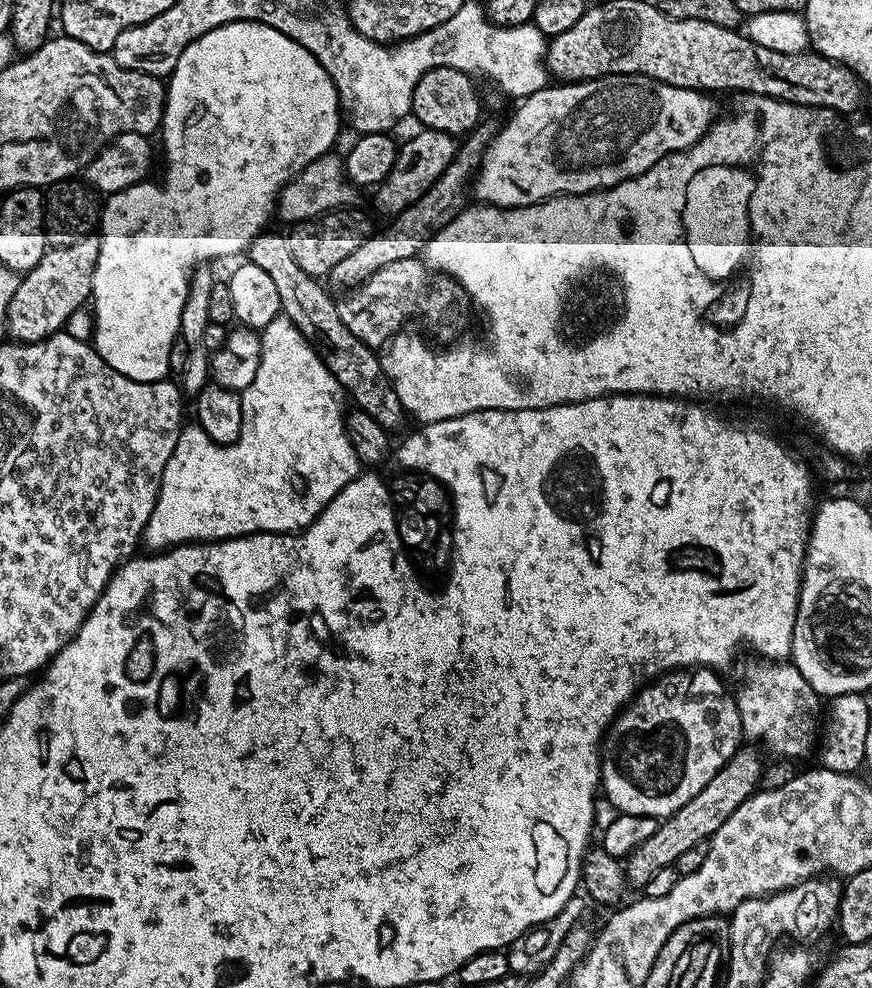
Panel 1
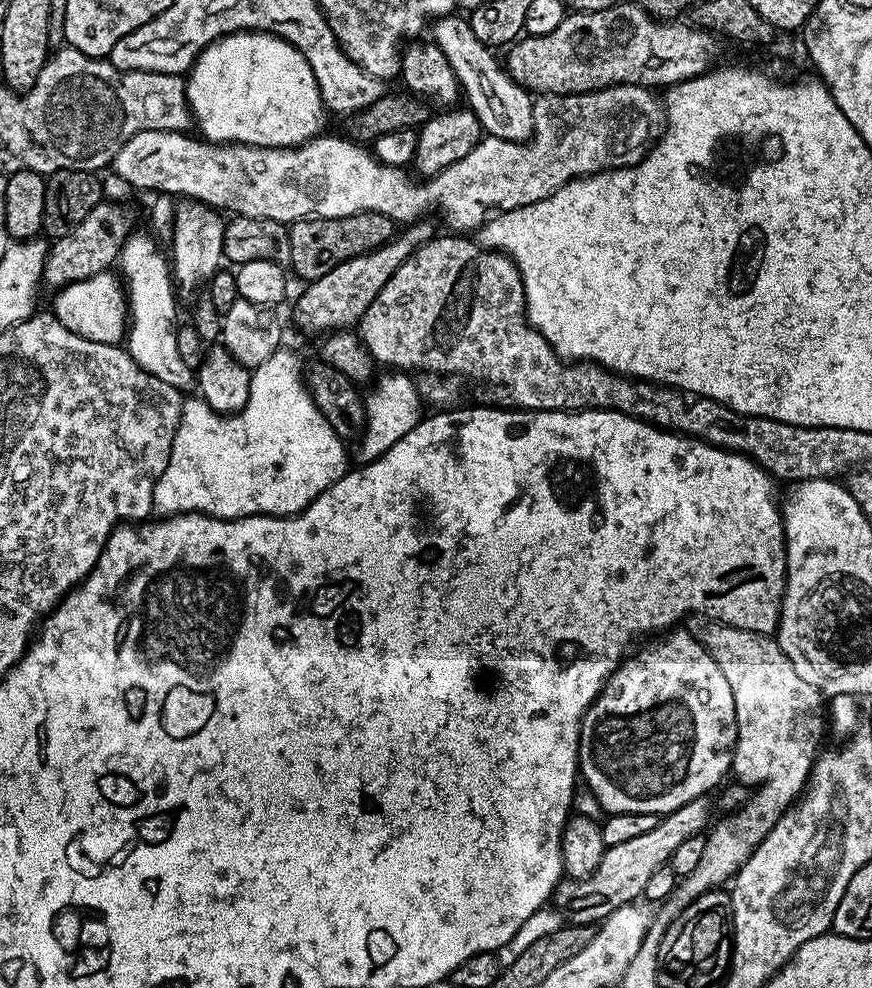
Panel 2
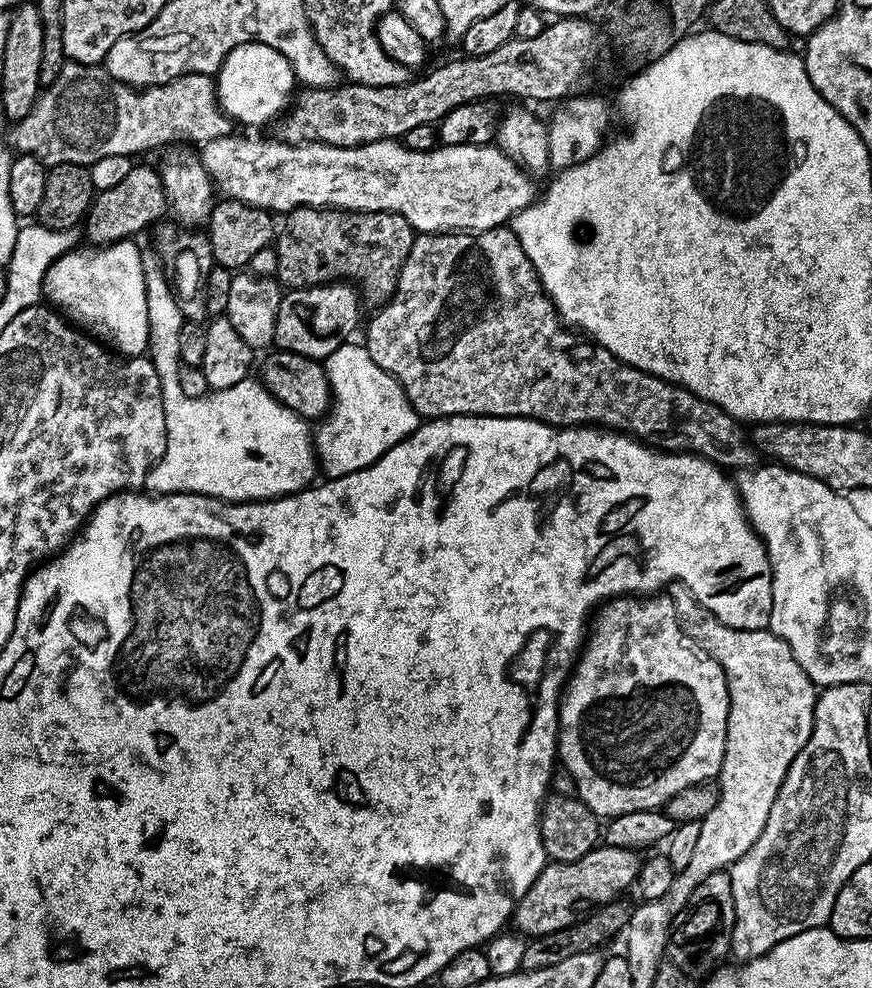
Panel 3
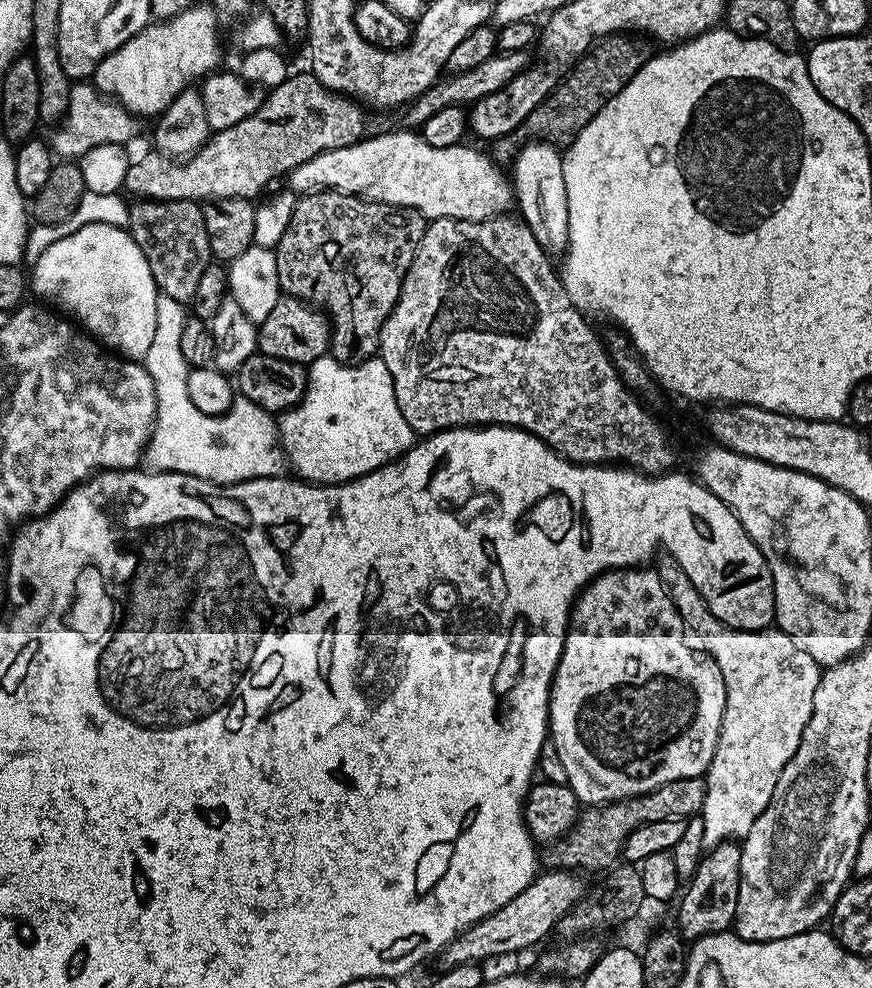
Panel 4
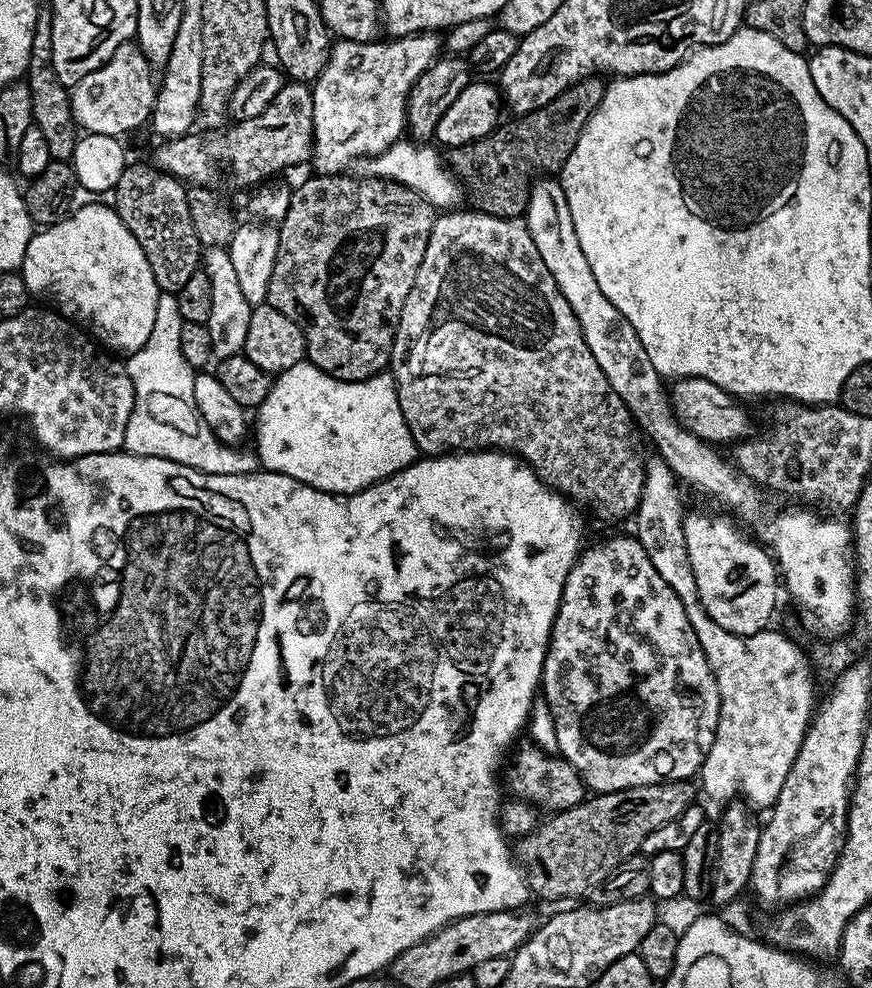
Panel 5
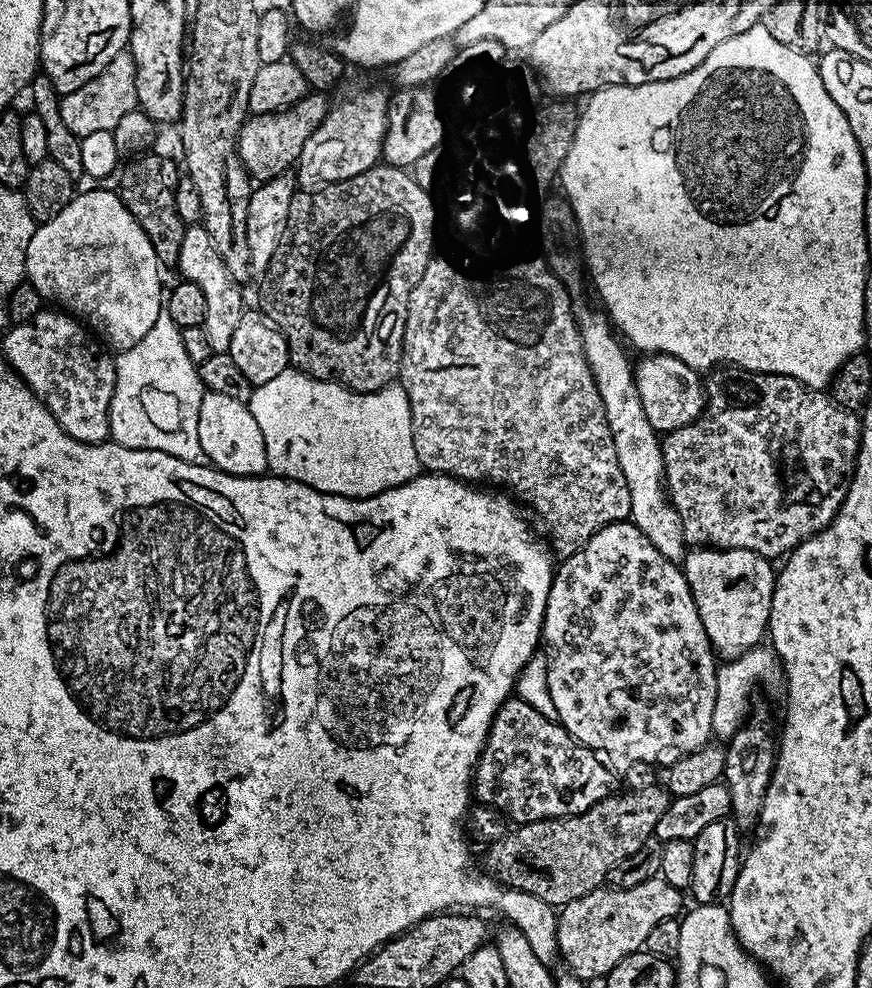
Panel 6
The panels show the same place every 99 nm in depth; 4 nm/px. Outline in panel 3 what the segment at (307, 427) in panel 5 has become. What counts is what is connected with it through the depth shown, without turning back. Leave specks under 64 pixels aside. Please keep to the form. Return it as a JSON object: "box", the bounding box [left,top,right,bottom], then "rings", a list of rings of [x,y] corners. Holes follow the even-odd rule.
{"box":[314,343,422,477],"rings":[[[363,343],[343,344],[323,361],[323,365],[332,387],[332,407],[329,408],[328,415],[319,421],[320,429],[315,429],[314,447],[319,471],[325,477],[345,476],[369,468],[374,462],[378,462],[378,458],[382,458],[382,454],[386,454],[386,450],[398,446],[398,442],[405,440],[415,428],[420,427],[422,418],[416,413],[414,406],[410,406],[402,386],[389,372],[382,370],[382,366],[374,362],[374,358],[370,358]]]}

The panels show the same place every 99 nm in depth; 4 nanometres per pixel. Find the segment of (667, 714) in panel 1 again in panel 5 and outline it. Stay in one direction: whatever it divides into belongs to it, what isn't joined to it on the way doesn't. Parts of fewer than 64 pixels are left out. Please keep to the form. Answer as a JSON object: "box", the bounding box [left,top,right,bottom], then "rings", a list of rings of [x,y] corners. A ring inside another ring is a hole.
{"box":[542,535,720,793],"rings":[[[635,535],[612,536],[593,548],[585,547],[564,583],[560,605],[552,623],[552,637],[548,639],[548,653],[544,659],[544,675],[542,677],[542,699],[552,711],[554,726],[558,734],[559,755],[574,766],[574,770],[584,779],[585,789],[593,793],[617,792],[634,786],[660,784],[663,780],[683,780],[695,777],[704,765],[706,754],[714,742],[714,734],[718,726],[720,713],[720,695],[714,674],[708,661],[704,659],[704,651],[698,642],[698,634],[694,634],[694,626],[690,626],[690,618],[686,618],[686,610],[682,602],[678,602],[678,594],[666,586],[662,574],[654,570],[654,562],[646,558],[646,550],[642,550],[640,541]]]}

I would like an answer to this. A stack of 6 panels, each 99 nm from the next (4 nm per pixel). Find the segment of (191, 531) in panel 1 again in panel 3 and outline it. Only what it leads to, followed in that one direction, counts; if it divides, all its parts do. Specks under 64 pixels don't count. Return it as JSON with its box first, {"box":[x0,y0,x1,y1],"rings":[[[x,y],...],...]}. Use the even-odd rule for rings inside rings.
{"box":[144,354,318,504],"rings":[[[169,354],[155,357],[154,363],[160,375],[166,410],[166,450],[146,474],[144,488],[149,493],[169,496],[175,492],[193,492],[233,504],[246,504],[250,500],[276,500],[280,496],[289,496],[309,487],[317,479],[318,461],[309,425],[297,412],[279,404],[259,379],[249,378],[238,382],[238,386],[230,386],[219,393],[216,399],[220,400],[212,400],[211,395],[186,398],[180,385],[182,365],[179,359]]]}

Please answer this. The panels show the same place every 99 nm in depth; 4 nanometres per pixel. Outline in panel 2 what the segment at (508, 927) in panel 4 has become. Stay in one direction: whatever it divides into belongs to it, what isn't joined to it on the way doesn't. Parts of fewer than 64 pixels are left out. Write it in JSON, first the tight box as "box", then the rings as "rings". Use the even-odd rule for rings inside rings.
{"box":[554,796,713,922],"rings":[[[699,796],[686,802],[686,806],[657,819],[654,830],[646,830],[646,834],[638,834],[638,838],[605,848],[602,862],[598,862],[598,870],[594,870],[590,878],[561,879],[554,893],[555,907],[561,913],[569,912],[576,922],[587,921],[588,915],[593,916],[593,921],[602,922],[614,910],[637,903],[643,897],[646,881],[654,875],[654,870],[665,867],[671,861],[674,850],[678,850],[679,844],[686,842],[686,838],[701,835],[709,827],[708,815],[713,815],[713,812],[709,797]]]}

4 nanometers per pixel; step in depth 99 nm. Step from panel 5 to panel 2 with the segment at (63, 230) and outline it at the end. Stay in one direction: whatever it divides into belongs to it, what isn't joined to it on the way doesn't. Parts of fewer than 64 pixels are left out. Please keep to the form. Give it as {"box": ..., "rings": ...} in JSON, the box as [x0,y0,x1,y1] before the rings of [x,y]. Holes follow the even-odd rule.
{"box":[50,271,130,344],"rings":[[[115,271],[99,272],[85,280],[76,280],[72,284],[66,284],[55,293],[55,296],[56,301],[53,302],[50,312],[58,318],[58,322],[62,322],[62,326],[66,326],[66,330],[90,342],[102,342],[103,344],[120,344],[125,339],[126,329],[130,323],[128,298],[125,285]]]}

